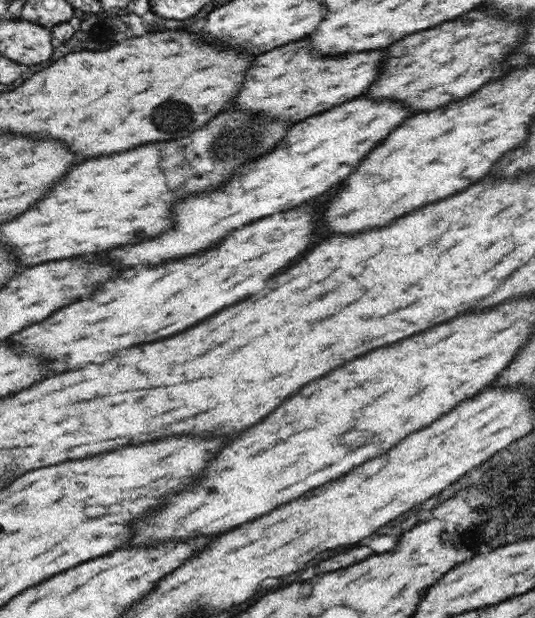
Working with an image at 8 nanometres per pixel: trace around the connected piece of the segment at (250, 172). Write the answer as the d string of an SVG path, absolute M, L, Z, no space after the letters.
M362 96L362 100L344 102L324 114L306 118L290 128L284 142L280 142L272 154L244 164L222 188L180 200L172 208L174 228L158 238L142 240L136 246L110 250L110 262L122 268L132 268L136 264L156 266L166 260L194 256L216 246L230 228L242 228L244 224L266 218L274 212L300 206L302 202L324 194L334 184L344 182L352 170L356 170L360 162L412 114L414 112L408 112L400 102L370 100Z

